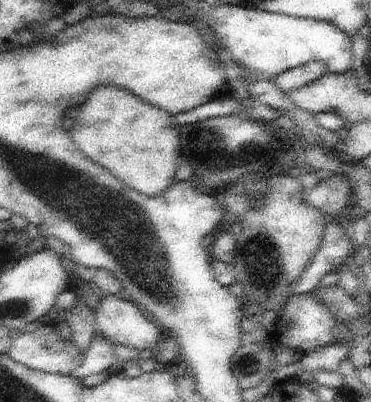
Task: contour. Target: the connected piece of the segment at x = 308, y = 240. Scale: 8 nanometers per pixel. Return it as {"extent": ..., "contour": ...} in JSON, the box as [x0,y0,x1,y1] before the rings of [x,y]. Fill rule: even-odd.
{"extent":[221,178,327,314],"contour":[[[285,178],[271,192],[266,192],[265,206],[251,208],[251,196],[245,192],[243,181],[228,186],[221,195],[227,210],[239,216],[243,230],[236,236],[233,270],[236,281],[243,286],[249,302],[261,304],[276,314],[283,312],[287,300],[291,298],[291,286],[301,278],[323,240],[327,226],[327,214],[302,198],[302,184],[299,178]]]}

